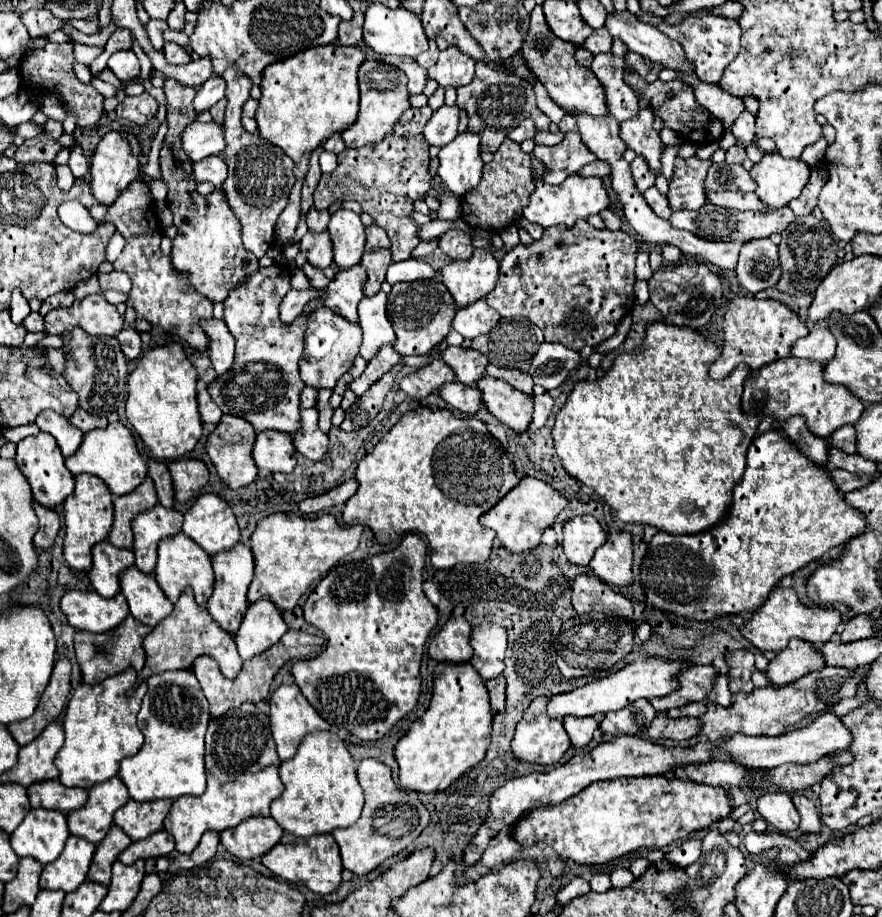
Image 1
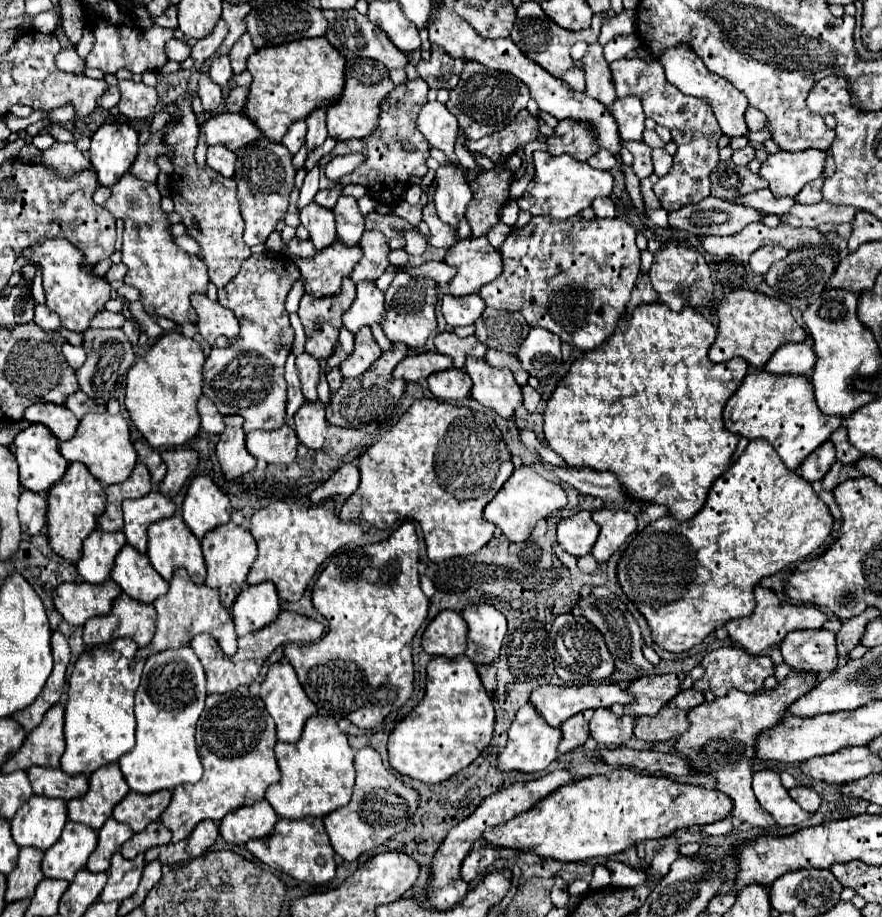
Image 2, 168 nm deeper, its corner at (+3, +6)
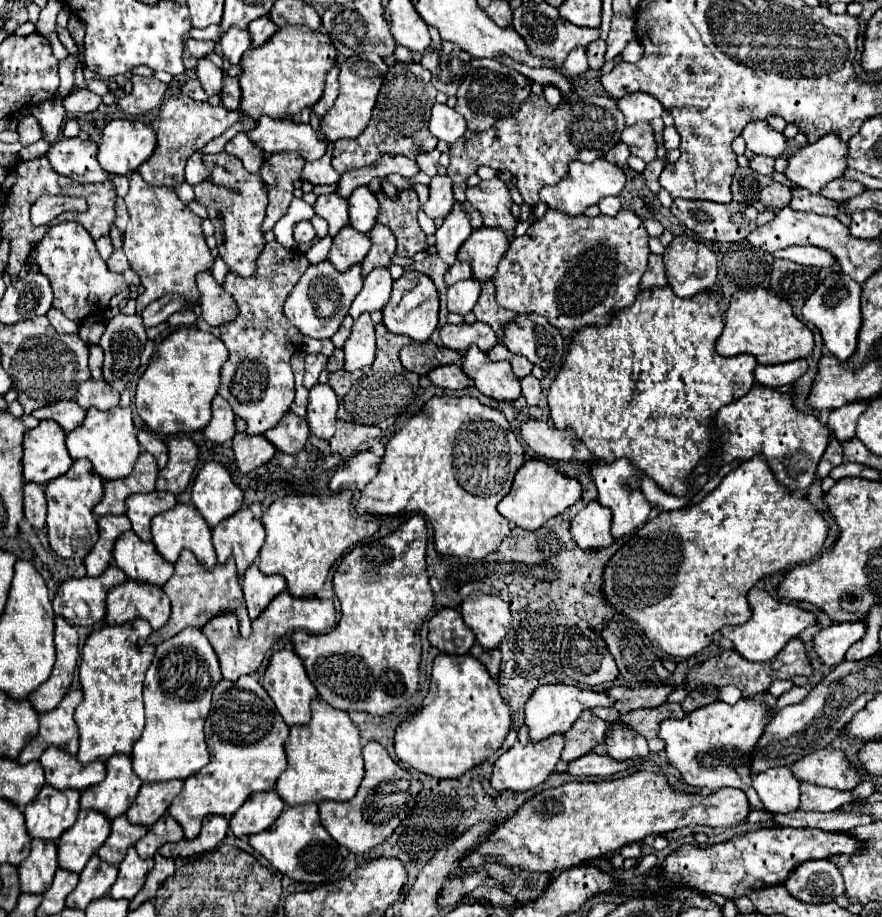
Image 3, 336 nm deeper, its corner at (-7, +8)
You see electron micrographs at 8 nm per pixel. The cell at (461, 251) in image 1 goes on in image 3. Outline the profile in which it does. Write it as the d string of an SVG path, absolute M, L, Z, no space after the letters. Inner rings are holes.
M436 175L430 181L430 199L422 207L424 213L428 217L432 217L432 219L446 217L448 211L452 209L452 205L454 205L454 197L452 197L452 181L450 181L450 177Z

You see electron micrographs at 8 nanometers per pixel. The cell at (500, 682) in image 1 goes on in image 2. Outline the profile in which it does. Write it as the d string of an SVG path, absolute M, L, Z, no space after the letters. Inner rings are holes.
M480 665L478 667L478 675L480 675L488 695L492 695L494 687L496 687L496 667L494 665Z

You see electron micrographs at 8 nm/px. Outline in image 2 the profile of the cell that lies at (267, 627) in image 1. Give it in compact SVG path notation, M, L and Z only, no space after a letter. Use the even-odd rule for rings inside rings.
M264 581L258 585L248 585L234 601L232 617L238 637L248 635L266 627L280 611L280 599L274 583Z

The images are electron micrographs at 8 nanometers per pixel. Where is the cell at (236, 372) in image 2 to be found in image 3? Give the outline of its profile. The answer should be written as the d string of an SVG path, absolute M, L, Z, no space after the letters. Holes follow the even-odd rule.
M271 241L257 259L256 273L252 277L242 279L228 273L224 281L224 289L238 303L238 317L220 327L220 339L228 349L228 359L222 365L218 395L230 403L234 415L248 423L250 435L262 435L276 425L280 417L290 411L290 403L294 401L290 357L302 345L302 333L284 317L284 301L310 265L307 257L299 253ZM286 255L294 257L284 259Z

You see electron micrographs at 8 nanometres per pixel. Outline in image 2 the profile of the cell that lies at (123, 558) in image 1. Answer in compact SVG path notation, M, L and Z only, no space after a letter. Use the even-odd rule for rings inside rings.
M96 527L84 541L84 555L76 565L82 579L88 583L104 583L110 577L114 559L124 547L124 543L126 537L122 531L106 533Z

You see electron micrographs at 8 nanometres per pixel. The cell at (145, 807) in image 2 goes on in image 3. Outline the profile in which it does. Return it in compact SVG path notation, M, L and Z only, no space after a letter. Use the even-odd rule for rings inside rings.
M166 781L160 785L142 785L138 797L126 811L130 823L150 827L170 807L172 799L182 791L182 781Z

